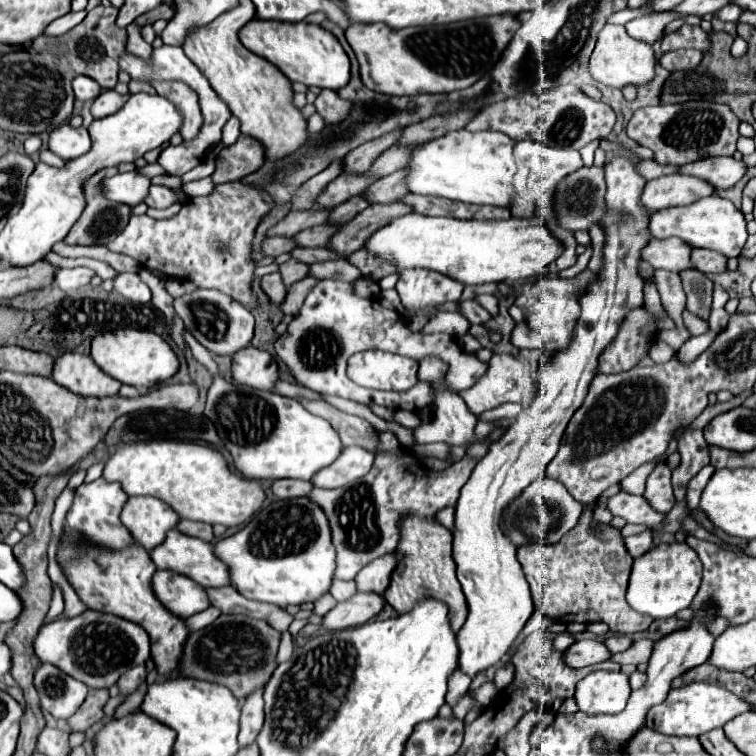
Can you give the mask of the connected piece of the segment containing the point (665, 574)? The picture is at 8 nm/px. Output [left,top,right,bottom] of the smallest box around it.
[627,542,701,618]

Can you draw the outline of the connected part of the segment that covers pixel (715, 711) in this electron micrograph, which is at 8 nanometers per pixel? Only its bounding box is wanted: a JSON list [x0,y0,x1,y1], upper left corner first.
[647,682,751,736]

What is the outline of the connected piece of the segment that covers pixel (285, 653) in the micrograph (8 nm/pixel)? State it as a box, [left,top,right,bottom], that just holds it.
[276,631,293,663]

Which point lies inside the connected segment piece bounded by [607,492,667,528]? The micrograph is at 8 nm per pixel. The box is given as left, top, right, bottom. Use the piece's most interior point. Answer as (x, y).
(635, 509)

